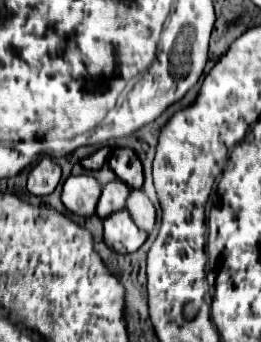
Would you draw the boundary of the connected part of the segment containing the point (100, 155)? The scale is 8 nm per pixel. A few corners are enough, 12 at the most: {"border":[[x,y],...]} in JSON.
{"border":[[99,148],[81,160],[87,170],[99,170],[109,160],[111,148]]}

